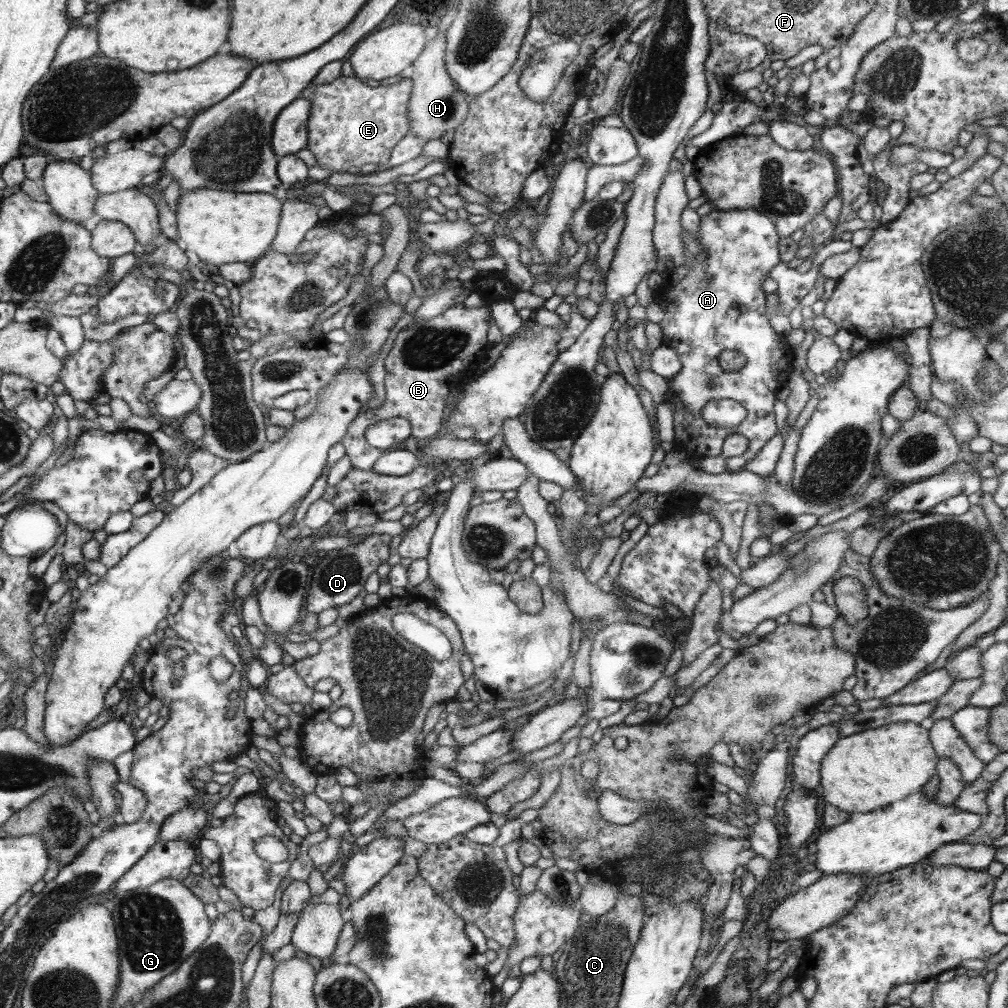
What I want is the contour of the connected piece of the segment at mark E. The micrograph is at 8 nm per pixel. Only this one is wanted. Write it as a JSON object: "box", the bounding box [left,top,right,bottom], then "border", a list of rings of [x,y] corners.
{"box":[301,75,413,172],"border":[[[344,75],[336,79],[319,86],[310,84],[301,94],[301,97],[310,100],[313,106],[308,120],[308,150],[312,151],[318,164],[332,169],[332,172],[348,172],[348,169],[357,169],[362,164],[387,163],[393,148],[409,132],[407,110],[413,91],[412,78],[404,77],[395,84],[379,86],[369,86],[356,77]]]}

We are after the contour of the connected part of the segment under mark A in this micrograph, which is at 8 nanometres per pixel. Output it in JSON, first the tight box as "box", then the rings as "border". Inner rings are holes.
{"box":[653,208,794,473],"border":[[[750,208],[732,209],[729,213],[713,210],[709,215],[701,217],[695,236],[691,232],[684,232],[683,229],[681,240],[684,244],[683,265],[688,268],[688,272],[677,284],[662,282],[660,287],[653,290],[653,301],[665,311],[664,319],[659,323],[662,339],[665,341],[664,344],[678,352],[682,364],[678,374],[667,378],[668,392],[663,404],[670,406],[674,416],[675,443],[680,450],[689,455],[690,459],[720,456],[728,436],[733,434],[744,436],[750,443],[748,450],[742,456],[726,458],[728,473],[743,471],[744,466],[756,458],[758,452],[776,434],[779,434],[779,429],[774,422],[774,402],[776,402],[778,390],[783,388],[782,384],[789,377],[790,362],[794,356],[792,348],[784,342],[784,338],[772,330],[772,324],[766,315],[766,294],[762,290],[762,282],[769,277],[770,270],[780,264],[780,250],[778,250],[780,235],[778,235],[776,224],[768,215]],[[702,250],[706,254],[706,259],[690,266],[694,256]],[[724,350],[735,350],[746,356],[747,362],[740,372],[726,372],[718,366],[718,356]],[[721,398],[736,400],[748,411],[748,416],[739,426],[732,429],[714,427],[702,418],[704,405]]]}

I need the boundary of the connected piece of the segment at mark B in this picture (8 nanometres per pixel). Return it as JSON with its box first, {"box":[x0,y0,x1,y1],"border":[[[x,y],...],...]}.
{"box":[341,302,491,471],"border":[[[460,302],[432,319],[414,319],[400,330],[384,360],[385,401],[379,407],[368,408],[358,414],[349,427],[349,433],[341,441],[354,469],[373,471],[381,458],[382,452],[370,447],[364,434],[370,426],[382,419],[408,418],[412,424],[412,436],[420,442],[422,439],[434,438],[442,430],[448,396],[446,386],[471,377],[488,358],[486,350],[490,348],[490,342],[486,338],[486,332],[491,316],[488,305],[489,302],[485,302],[480,308],[468,309]]]}

